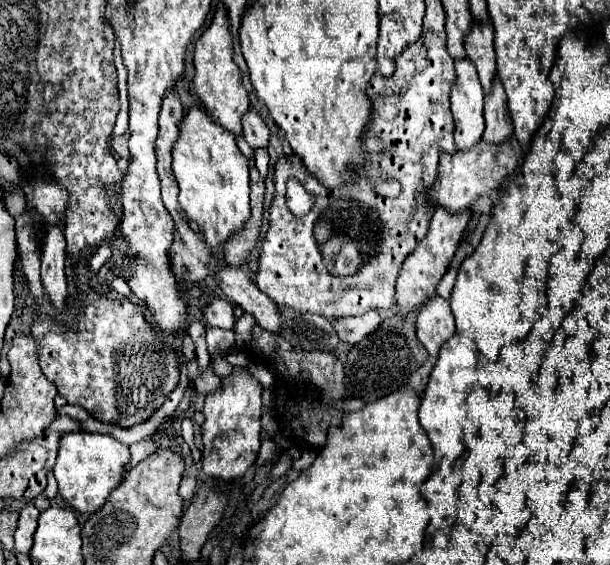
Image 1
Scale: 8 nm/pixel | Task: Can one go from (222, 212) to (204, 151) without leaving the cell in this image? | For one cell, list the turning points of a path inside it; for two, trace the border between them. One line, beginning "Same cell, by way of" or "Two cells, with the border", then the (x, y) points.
Same cell, by way of (218, 184), (210, 173)

